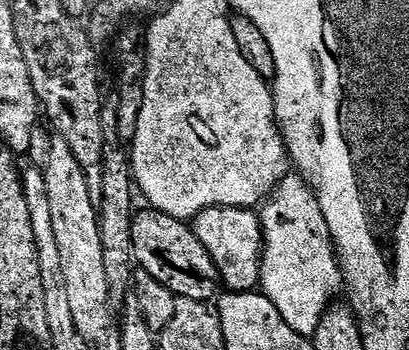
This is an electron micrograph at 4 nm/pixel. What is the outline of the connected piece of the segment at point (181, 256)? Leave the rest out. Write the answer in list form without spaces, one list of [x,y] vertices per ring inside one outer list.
[[[146,207],[144,211],[138,211],[134,215],[131,226],[136,267],[151,274],[155,282],[163,282],[163,286],[167,286],[167,290],[171,290],[179,298],[212,301],[222,287],[221,275],[215,262],[211,262],[211,254],[207,254],[203,242],[195,238],[192,227],[186,221],[163,214],[156,208]]]

